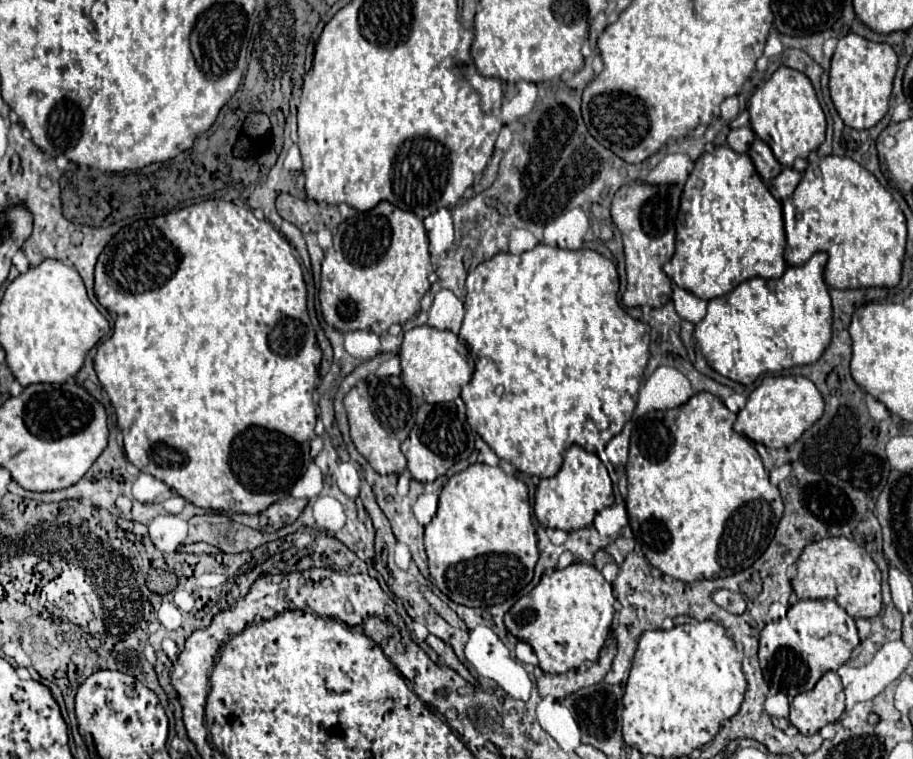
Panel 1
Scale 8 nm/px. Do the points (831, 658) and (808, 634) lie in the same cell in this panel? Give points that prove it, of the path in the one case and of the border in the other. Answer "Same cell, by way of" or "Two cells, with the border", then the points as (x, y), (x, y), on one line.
Same cell, by way of (812, 650)

